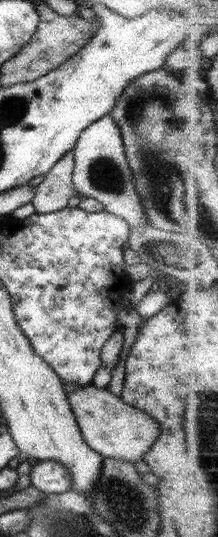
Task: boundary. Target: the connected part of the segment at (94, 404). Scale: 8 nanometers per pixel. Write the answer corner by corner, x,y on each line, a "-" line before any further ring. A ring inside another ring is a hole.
88,384
69,393
67,399
84,441
103,459
118,458
135,463
142,460
142,456
159,436
157,421
122,402
121,397
112,394
106,387
97,388
93,384

